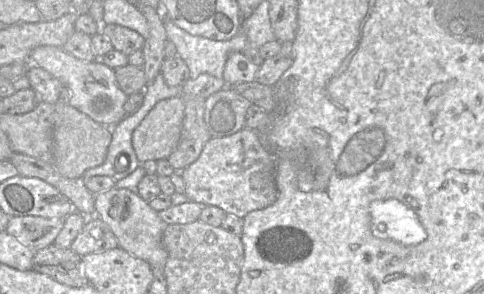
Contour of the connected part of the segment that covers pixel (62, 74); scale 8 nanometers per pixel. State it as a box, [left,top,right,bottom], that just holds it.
[29,45,128,128]

